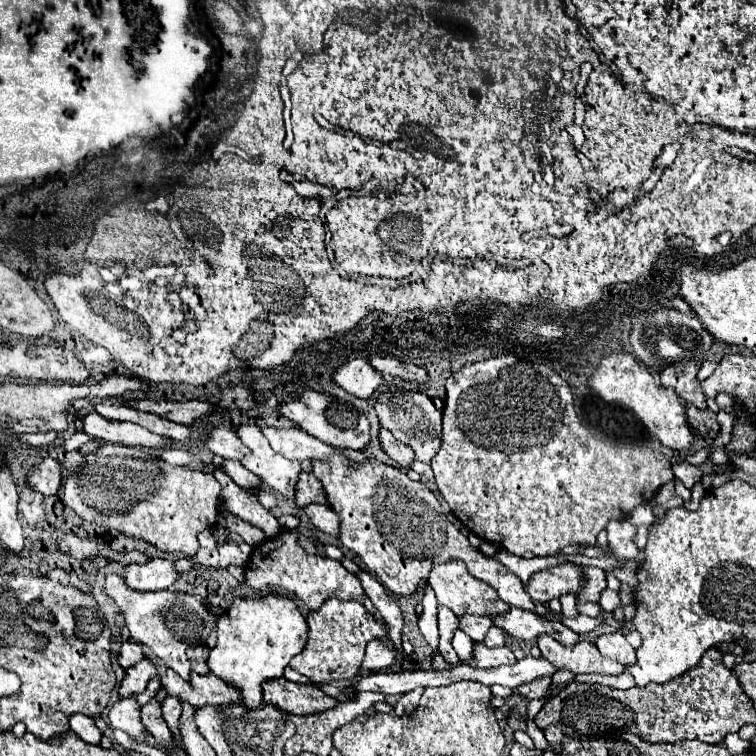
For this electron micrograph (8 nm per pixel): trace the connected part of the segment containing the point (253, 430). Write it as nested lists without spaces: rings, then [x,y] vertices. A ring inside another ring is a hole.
[[[243,423],[235,429],[237,437],[243,441],[243,445],[249,447],[249,455],[241,459],[243,467],[261,477],[263,483],[267,483],[273,491],[285,497],[295,497],[295,483],[301,473],[299,461],[291,461],[271,449],[267,445],[267,439],[263,433],[259,433],[259,427],[251,423]]]

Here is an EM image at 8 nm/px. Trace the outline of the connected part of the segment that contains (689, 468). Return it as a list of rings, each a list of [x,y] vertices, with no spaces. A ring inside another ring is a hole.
[[[685,461],[673,465],[673,473],[675,473],[675,477],[677,477],[687,489],[693,489],[693,485],[699,481],[701,475],[712,474],[716,469],[716,465],[712,466],[704,464],[703,467],[693,467],[693,465],[685,463]]]

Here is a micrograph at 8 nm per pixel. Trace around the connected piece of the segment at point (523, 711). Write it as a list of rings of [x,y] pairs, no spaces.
[[[513,693],[513,695],[507,697],[507,699],[491,697],[489,705],[491,705],[493,711],[507,713],[507,715],[511,715],[511,717],[515,717],[515,719],[521,719],[521,721],[527,719],[527,699],[525,699],[523,695],[519,695],[519,693]]]

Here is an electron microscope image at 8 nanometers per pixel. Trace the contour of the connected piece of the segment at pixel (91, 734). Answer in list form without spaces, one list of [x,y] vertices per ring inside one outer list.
[[[73,713],[73,715],[69,717],[69,727],[71,727],[83,741],[87,741],[89,745],[99,745],[99,741],[101,741],[101,731],[97,729],[93,717],[87,717],[87,715],[83,715],[83,713]]]

